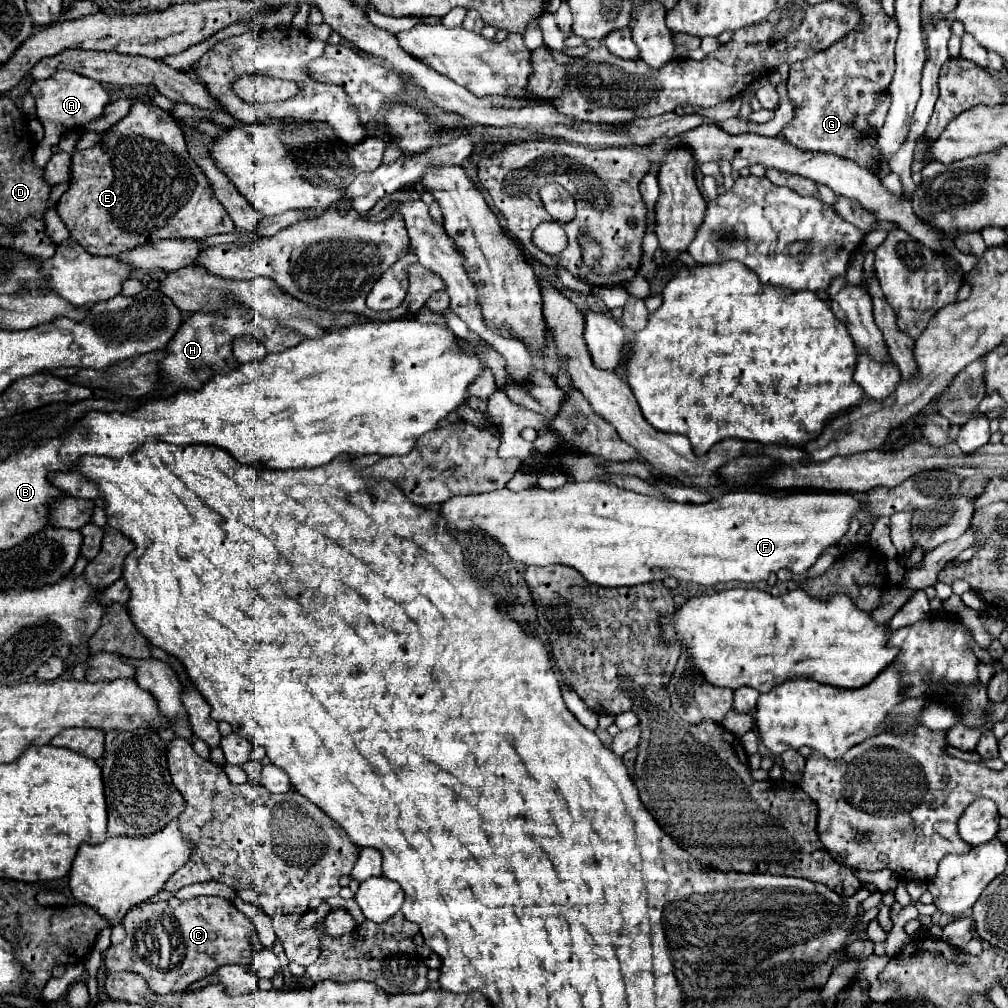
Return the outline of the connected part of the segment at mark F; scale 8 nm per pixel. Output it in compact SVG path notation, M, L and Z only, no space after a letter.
M566 481L562 487L554 491L546 489L524 489L524 491L510 491L510 489L498 489L490 493L480 493L480 495L466 495L466 497L452 497L442 503L440 507L440 517L446 519L446 525L450 529L468 533L472 529L478 529L480 533L492 537L500 545L504 545L506 553L524 565L568 565L574 567L584 575L588 583L600 585L600 587L630 587L638 583L650 583L650 581L662 581L666 577L674 577L678 581L692 581L700 585L714 586L714 583L726 583L726 581L742 581L742 583L756 583L756 581L766 581L770 573L778 569L792 569L796 575L804 575L818 559L818 555L830 547L836 545L842 535L848 531L848 521L852 515L858 513L858 499L852 495L844 493L820 493L820 491L808 491L808 493L792 493L786 497L776 497L772 493L752 493L752 491L734 491L734 493L724 493L720 499L714 499L704 505L692 505L692 503L676 503L676 501L660 501L654 497L646 497L634 491L626 491L616 487L614 483L598 483L598 481L588 481L588 483L576 483L576 481Z

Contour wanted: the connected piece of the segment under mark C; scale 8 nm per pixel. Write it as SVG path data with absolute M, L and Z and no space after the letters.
M170 897L170 901L144 903L134 907L126 915L122 925L126 929L126 939L122 941L122 947L106 949L106 959L110 965L114 965L114 967L106 967L106 973L120 973L120 971L138 973L146 979L148 987L160 995L184 991L192 983L216 973L216 969L222 965L228 963L248 965L248 961L252 961L248 937L254 931L254 923L246 915L242 915L232 901L226 901L222 897L196 897L188 901Z

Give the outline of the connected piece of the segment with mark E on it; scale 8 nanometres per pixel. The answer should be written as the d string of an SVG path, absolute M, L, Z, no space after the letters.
M138 99L132 103L130 113L108 129L94 147L72 155L70 187L60 197L58 215L70 231L70 239L78 241L90 255L120 255L160 239L204 239L236 229L216 199L210 181L192 161L174 117L154 103Z

